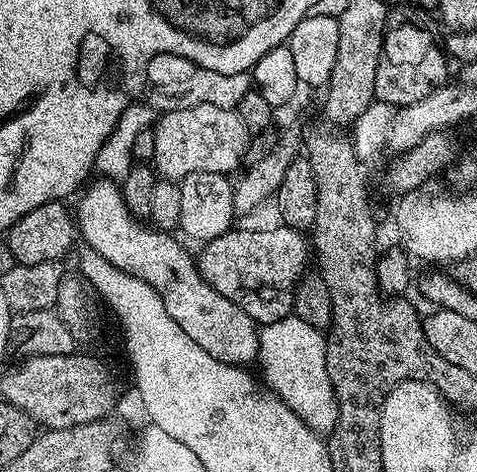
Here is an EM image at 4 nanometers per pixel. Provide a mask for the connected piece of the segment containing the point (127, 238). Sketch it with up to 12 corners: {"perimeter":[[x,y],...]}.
{"perimeter":[[120,184],[76,198],[80,240],[155,287],[211,359],[252,366],[259,326]]}

